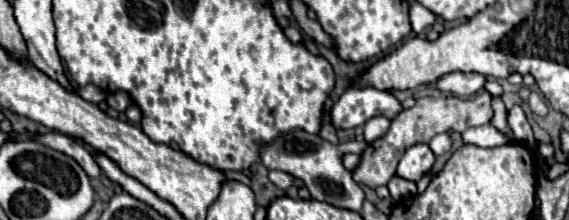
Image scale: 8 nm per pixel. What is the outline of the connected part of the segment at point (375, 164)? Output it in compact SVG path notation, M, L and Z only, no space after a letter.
M480 91L474 99L456 99L456 97L422 97L416 101L412 109L404 109L396 119L392 119L392 125L388 133L374 143L368 145L368 149L360 157L360 165L354 169L354 179L356 183L368 185L370 189L376 189L380 185L386 185L392 175L396 173L396 165L404 151L410 145L416 145L418 141L430 141L438 133L446 131L460 131L464 133L468 127L474 125L486 125L492 119L492 107L490 107L490 93Z

